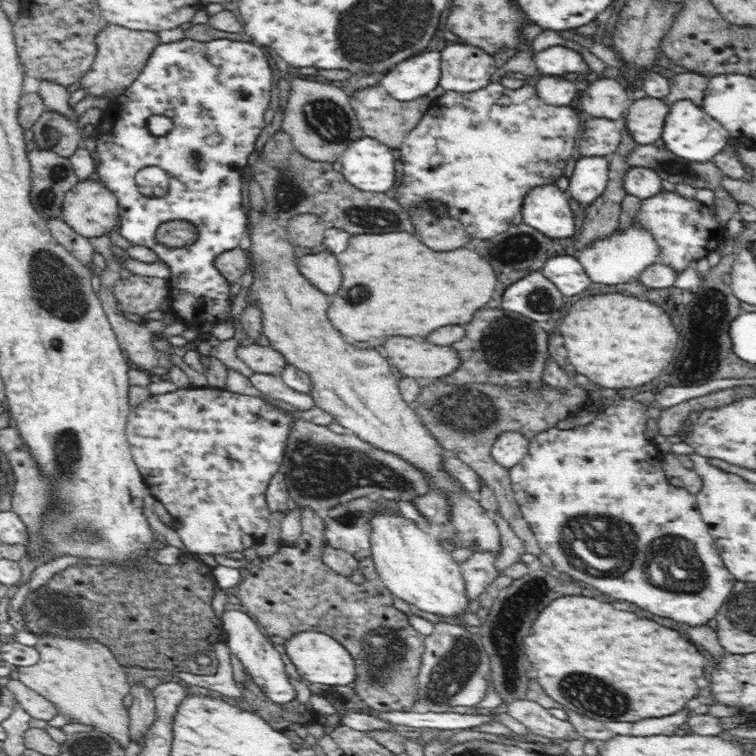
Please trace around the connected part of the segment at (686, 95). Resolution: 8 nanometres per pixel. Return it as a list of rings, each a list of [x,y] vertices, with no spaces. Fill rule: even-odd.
[[[688,71],[675,74],[669,79],[670,94],[664,100],[668,105],[678,102],[678,100],[691,100],[697,104],[703,102],[706,86],[708,86],[709,77]]]

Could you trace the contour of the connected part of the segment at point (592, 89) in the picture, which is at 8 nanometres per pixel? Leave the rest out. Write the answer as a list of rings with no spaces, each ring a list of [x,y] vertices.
[[[604,77],[585,81],[580,94],[583,110],[593,117],[619,122],[630,104],[628,91],[621,79]]]

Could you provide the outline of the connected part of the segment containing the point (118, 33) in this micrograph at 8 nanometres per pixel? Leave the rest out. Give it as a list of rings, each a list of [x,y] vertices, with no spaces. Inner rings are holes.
[[[107,23],[104,29],[97,32],[95,43],[97,51],[94,62],[79,81],[88,95],[104,97],[112,103],[136,80],[149,56],[161,42],[156,32],[130,30]]]

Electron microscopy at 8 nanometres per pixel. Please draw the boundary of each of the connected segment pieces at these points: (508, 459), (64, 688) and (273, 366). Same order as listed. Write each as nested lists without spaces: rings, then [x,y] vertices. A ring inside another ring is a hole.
[[[520,431],[501,432],[493,442],[491,456],[503,468],[509,469],[526,456],[528,448],[529,439]]]
[[[52,634],[37,635],[35,647],[39,652],[37,664],[17,666],[13,675],[28,688],[35,690],[38,694],[44,696],[46,700],[52,702],[56,710],[72,719],[72,722],[86,724],[92,726],[94,730],[105,732],[114,738],[118,745],[125,748],[131,742],[131,738],[129,735],[129,709],[122,705],[122,700],[129,693],[131,686],[126,679],[124,666],[110,648],[94,639],[60,637],[60,635]]]
[[[266,343],[239,347],[236,353],[246,366],[257,374],[279,375],[288,364],[280,352]]]

